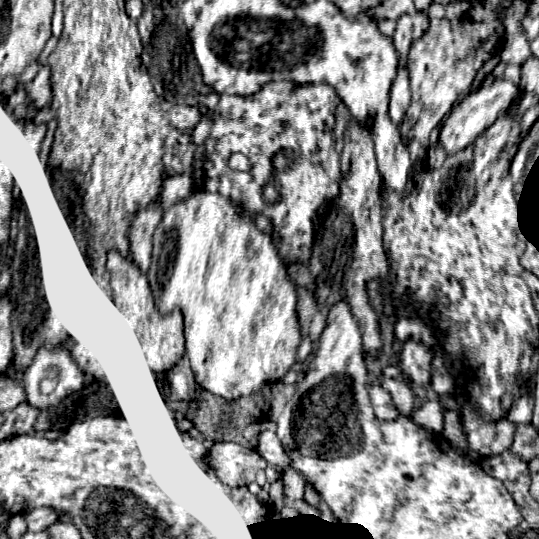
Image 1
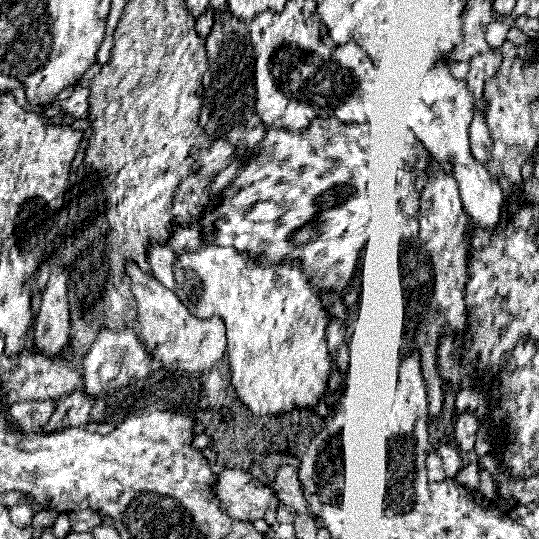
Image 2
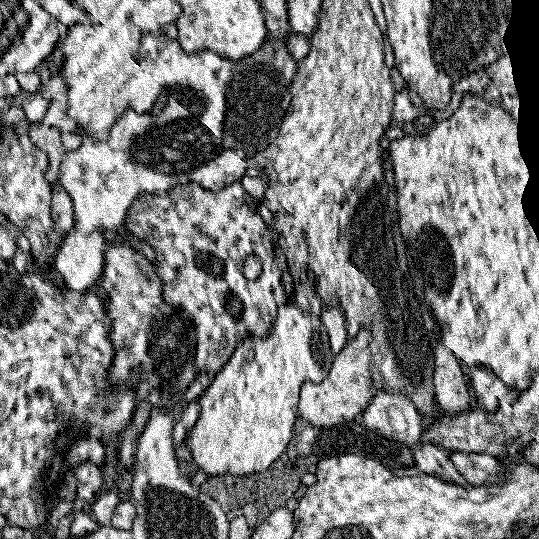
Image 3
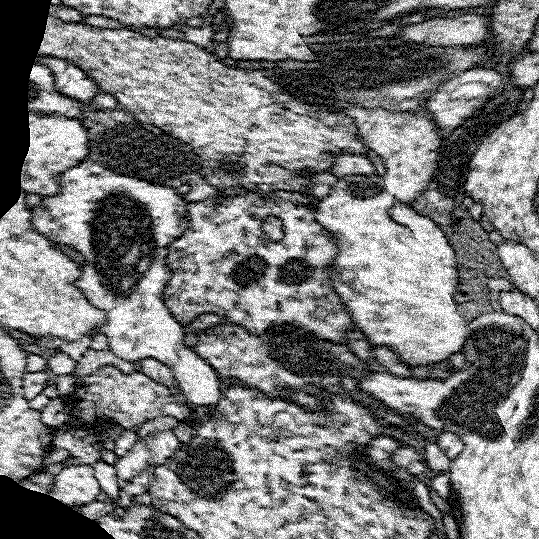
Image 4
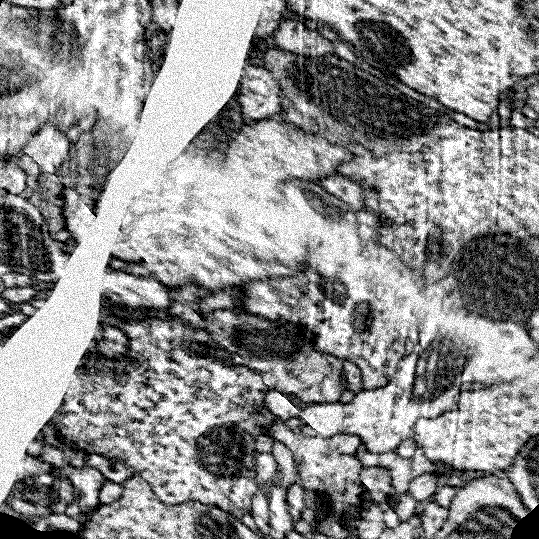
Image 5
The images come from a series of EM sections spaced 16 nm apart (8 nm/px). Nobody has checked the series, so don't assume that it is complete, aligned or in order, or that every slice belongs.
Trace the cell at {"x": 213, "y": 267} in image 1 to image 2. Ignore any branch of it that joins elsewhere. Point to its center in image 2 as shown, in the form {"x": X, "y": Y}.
{"x": 274, "y": 345}

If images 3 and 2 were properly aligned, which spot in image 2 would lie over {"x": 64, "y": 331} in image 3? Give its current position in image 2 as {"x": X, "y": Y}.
{"x": 508, "y": 268}

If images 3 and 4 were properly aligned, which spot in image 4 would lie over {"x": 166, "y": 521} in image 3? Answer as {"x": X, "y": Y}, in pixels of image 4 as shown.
{"x": 477, "y": 408}

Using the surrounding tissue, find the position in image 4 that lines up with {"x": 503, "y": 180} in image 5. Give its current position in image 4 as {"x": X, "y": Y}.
{"x": 183, "y": 95}

